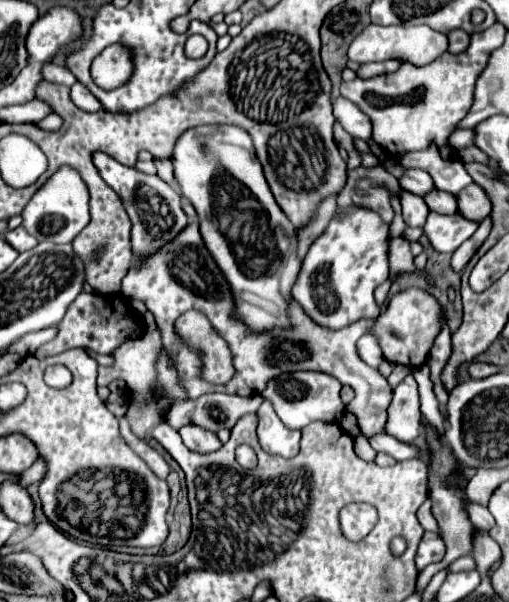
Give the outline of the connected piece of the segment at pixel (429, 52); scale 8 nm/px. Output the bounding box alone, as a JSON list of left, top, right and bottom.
[348,24,448,66]

